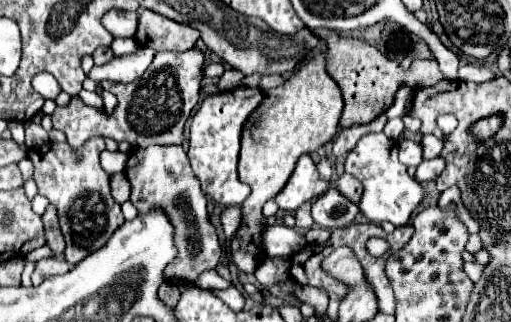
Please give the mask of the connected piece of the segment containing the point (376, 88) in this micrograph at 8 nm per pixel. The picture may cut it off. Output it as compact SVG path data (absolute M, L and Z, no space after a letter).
M313 30L313 34L327 42L327 72L341 88L345 104L339 120L341 128L353 124L367 124L379 114L383 114L393 104L395 92L403 84L411 88L421 88L421 86L435 86L439 80L443 80L439 64L435 60L413 60L409 70L403 70L395 60L387 58L365 40L339 36L335 30Z

